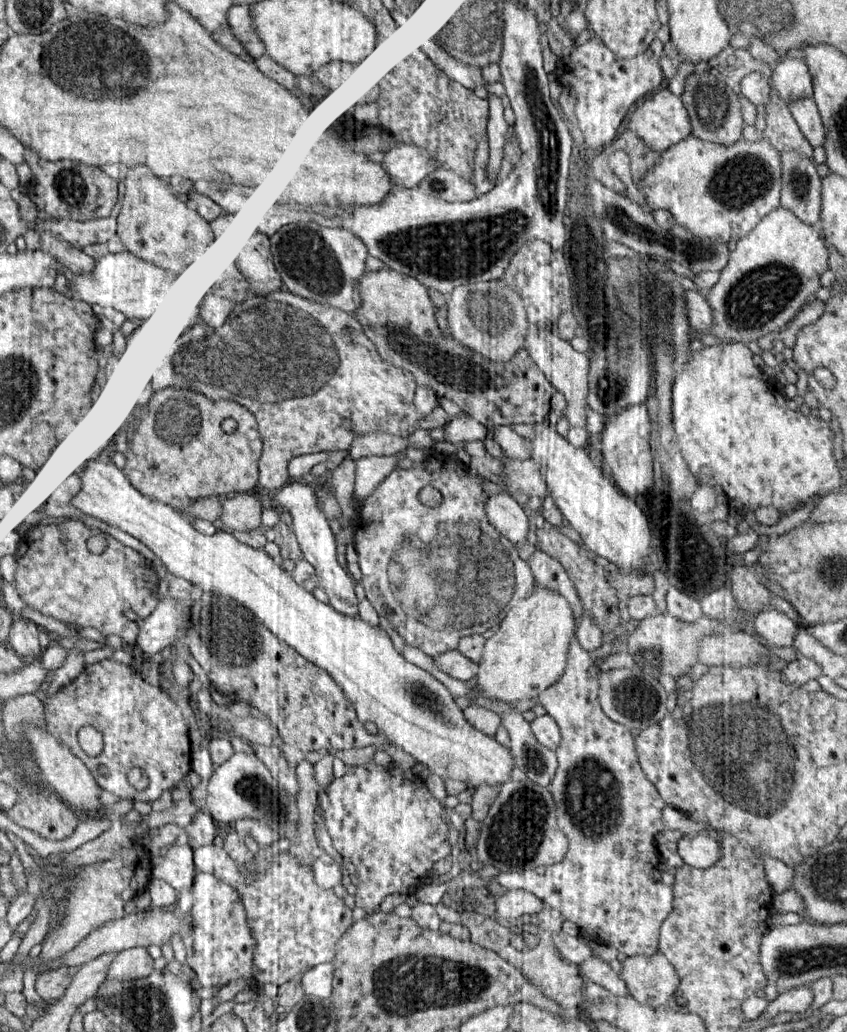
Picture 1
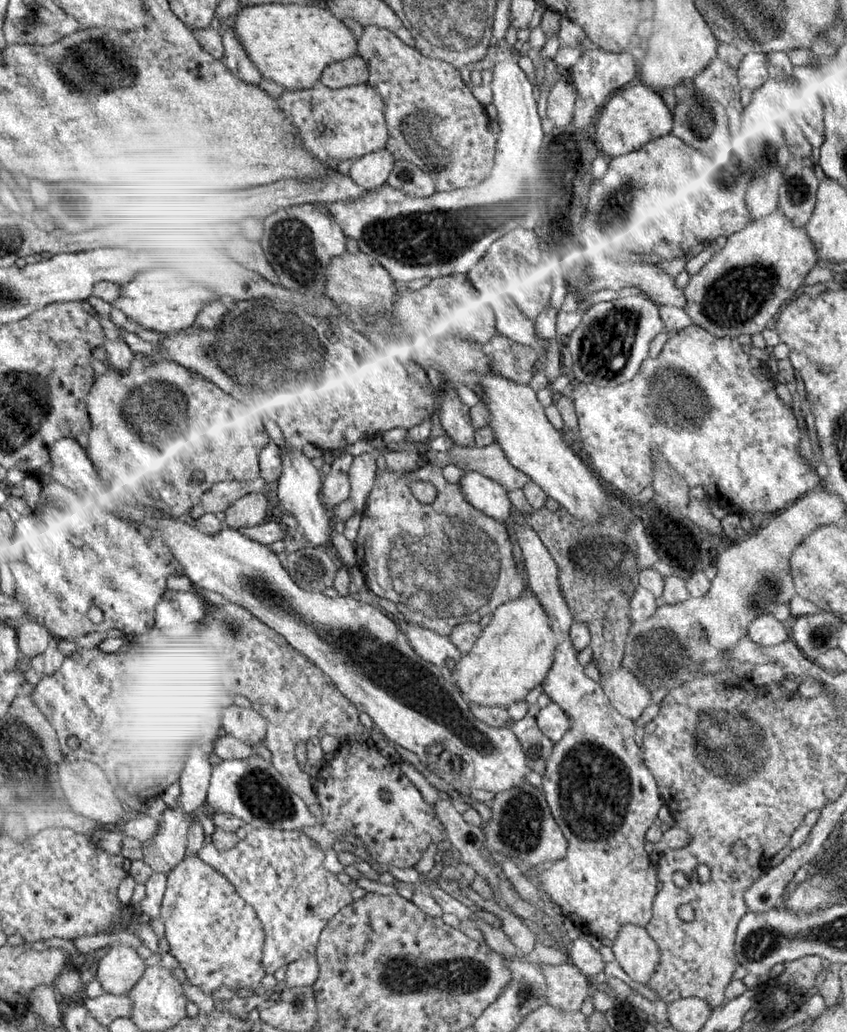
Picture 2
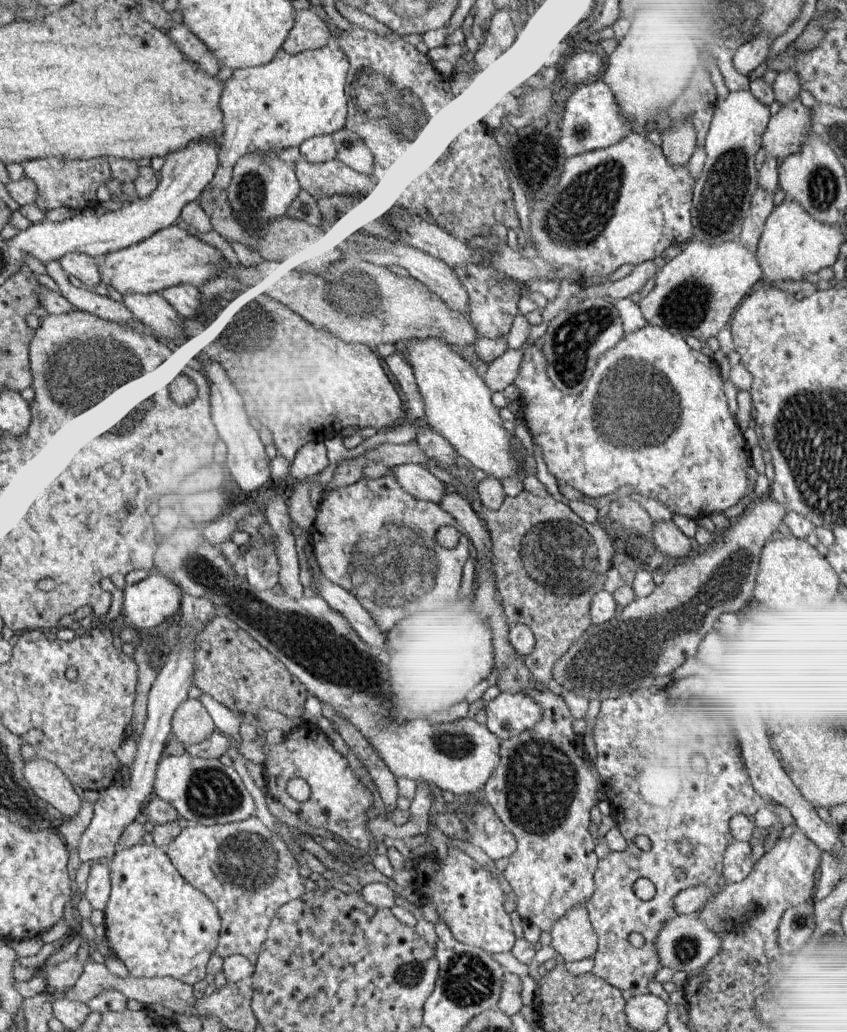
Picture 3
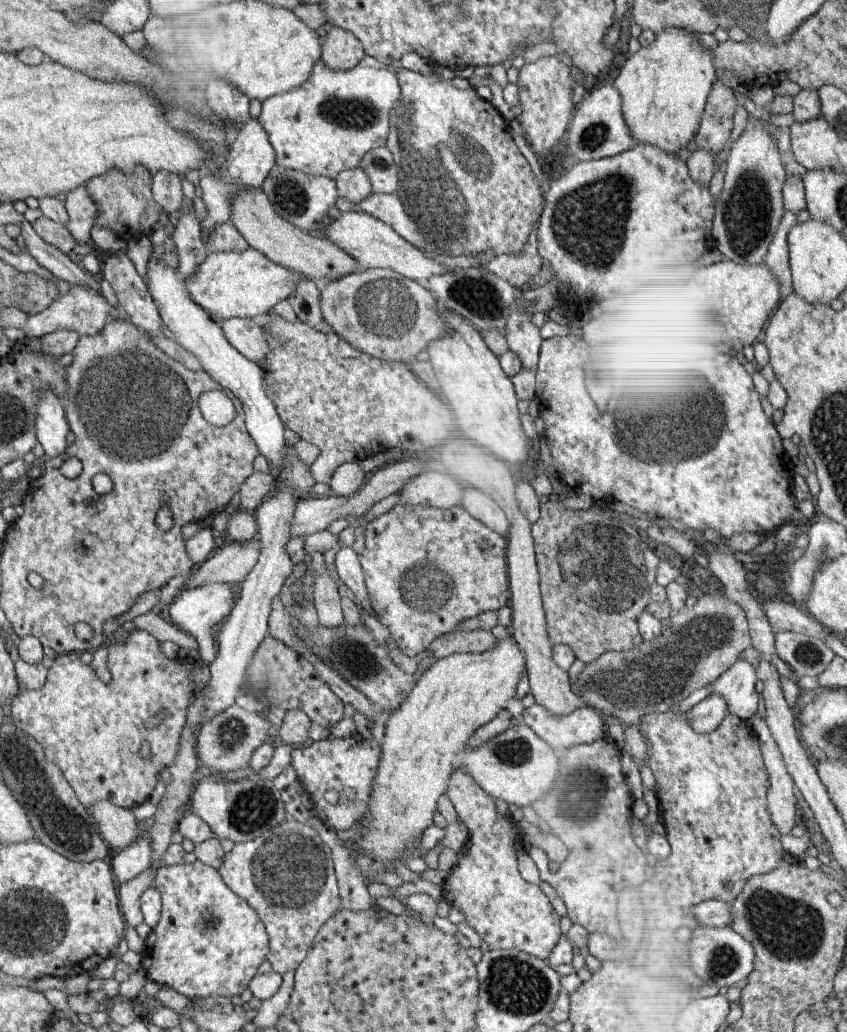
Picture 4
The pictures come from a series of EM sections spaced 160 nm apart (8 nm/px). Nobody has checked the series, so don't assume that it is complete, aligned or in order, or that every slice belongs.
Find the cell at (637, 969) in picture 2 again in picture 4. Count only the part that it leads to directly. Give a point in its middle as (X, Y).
(631, 916)

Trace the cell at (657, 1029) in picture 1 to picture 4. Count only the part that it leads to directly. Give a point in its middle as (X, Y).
(700, 1021)

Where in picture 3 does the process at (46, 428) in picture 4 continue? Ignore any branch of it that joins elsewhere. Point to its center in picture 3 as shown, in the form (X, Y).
(9, 412)

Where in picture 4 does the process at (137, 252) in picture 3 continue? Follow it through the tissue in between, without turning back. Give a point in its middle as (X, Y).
(229, 285)

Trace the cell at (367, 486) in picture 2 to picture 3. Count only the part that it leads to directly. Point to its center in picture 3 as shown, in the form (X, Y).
(312, 460)

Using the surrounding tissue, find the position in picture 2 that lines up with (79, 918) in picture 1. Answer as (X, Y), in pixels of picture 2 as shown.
(76, 908)

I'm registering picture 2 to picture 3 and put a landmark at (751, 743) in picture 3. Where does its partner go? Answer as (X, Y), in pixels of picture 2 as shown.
(800, 743)

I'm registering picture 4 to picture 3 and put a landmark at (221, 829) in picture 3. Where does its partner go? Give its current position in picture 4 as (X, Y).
(265, 842)

